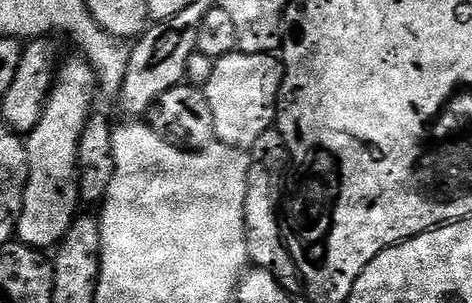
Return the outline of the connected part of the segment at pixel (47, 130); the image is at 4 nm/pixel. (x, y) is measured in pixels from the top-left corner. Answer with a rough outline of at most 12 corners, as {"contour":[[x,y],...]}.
{"contour":[[83,56],[59,66],[26,137],[16,237],[59,246],[78,216],[82,127],[98,97]]}

